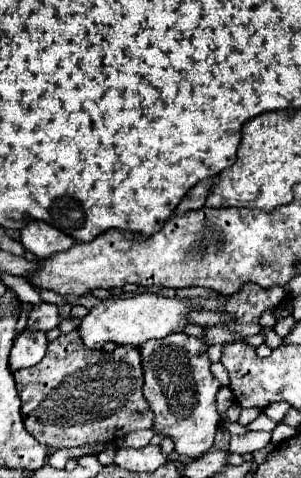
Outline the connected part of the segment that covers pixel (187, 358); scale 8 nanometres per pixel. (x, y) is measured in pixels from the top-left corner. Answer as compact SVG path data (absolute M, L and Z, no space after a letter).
M184 333L148 341L140 347L144 367L142 393L156 415L154 429L174 441L176 453L192 459L210 451L214 433L220 425L220 415L216 411L216 393L220 383L210 371L210 359L206 351L208 345L202 339Z

